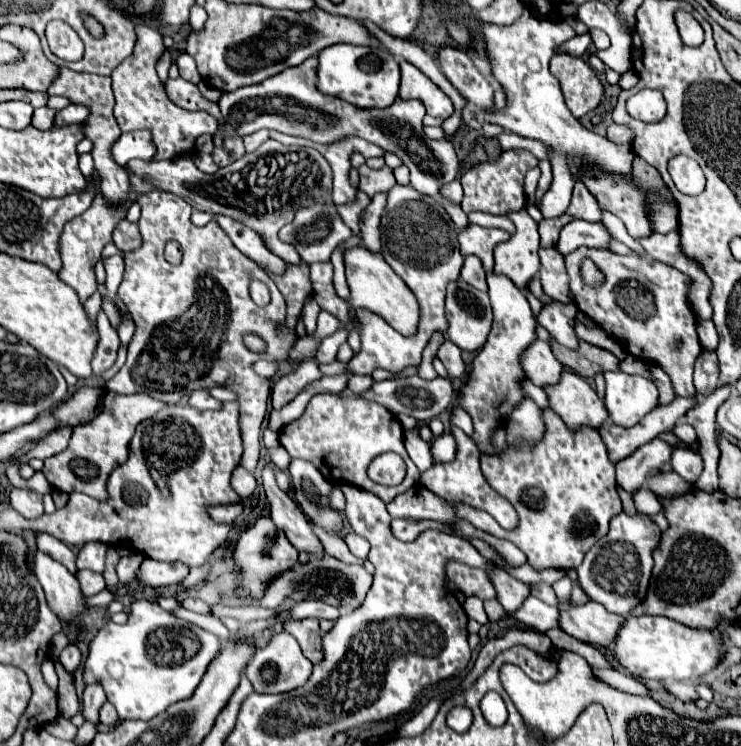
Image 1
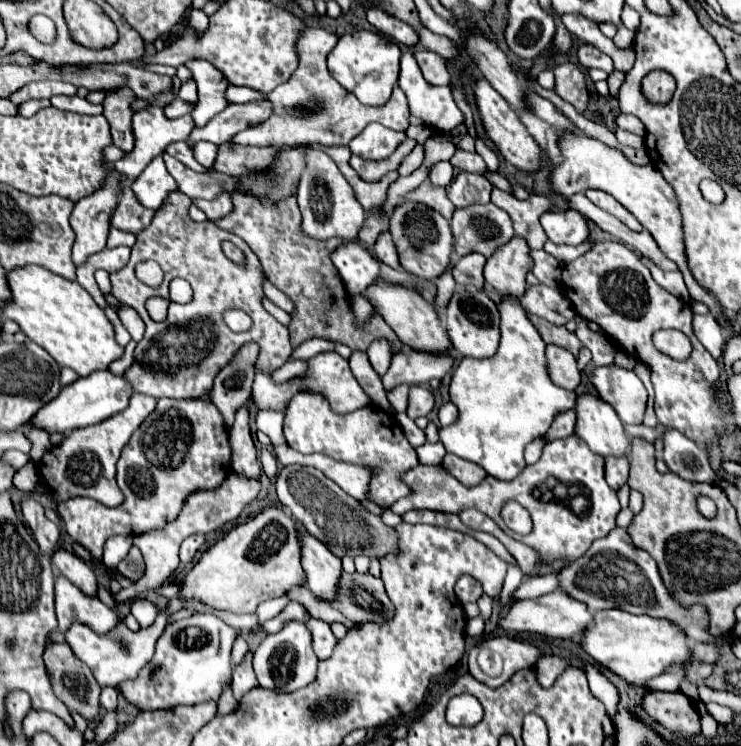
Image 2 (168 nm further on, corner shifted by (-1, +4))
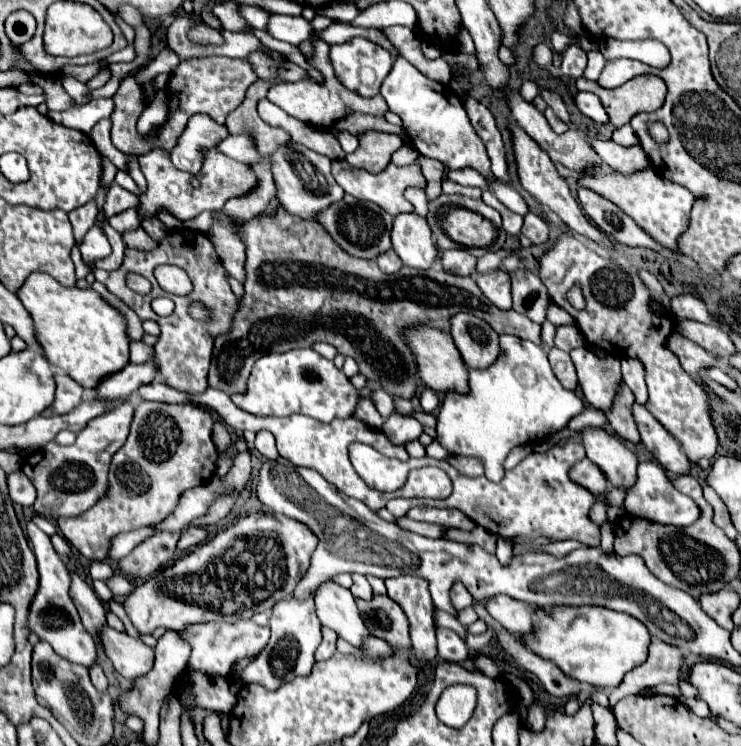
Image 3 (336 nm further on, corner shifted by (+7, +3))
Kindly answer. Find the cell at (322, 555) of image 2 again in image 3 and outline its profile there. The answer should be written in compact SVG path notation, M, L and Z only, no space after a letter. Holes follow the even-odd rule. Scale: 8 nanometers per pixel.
M330 582L320 586L316 592L316 614L320 622L332 628L346 642L362 650L364 640L372 634L358 612L354 596L346 592L346 588L338 588L338 584Z

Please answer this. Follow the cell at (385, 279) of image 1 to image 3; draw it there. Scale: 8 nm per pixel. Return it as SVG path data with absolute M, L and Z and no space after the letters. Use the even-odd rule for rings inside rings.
M412 328L404 332L406 342L410 344L410 350L414 352L416 360L418 360L418 372L420 378L424 380L424 384L428 388L432 388L434 392L456 392L456 394L466 394L468 392L468 368L452 340L450 334L446 332L438 332L434 328Z

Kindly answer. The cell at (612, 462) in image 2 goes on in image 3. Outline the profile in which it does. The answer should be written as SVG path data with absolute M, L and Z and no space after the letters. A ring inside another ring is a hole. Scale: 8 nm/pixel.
M588 458L580 460L570 468L570 480L586 490L590 490L594 496L602 494L606 488L606 480L602 480L602 472L598 472L598 466L594 466Z

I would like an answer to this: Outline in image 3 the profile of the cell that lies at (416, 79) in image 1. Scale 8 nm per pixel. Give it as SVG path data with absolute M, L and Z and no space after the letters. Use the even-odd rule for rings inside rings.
M402 56L396 58L390 74L380 88L380 94L384 96L388 108L400 116L410 142L422 156L434 158L450 170L472 168L480 172L480 176L486 180L486 186L490 188L490 184L494 182L494 174L490 172L490 158L486 154L486 146L470 124L470 118L458 94L450 92L448 86L420 74Z

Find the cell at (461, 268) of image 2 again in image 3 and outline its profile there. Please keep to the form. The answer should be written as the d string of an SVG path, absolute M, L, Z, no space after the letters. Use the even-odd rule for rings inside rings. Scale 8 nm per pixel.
M462 248L460 250L444 250L440 256L440 262L446 272L458 274L458 276L472 276L474 266L476 266L476 258Z

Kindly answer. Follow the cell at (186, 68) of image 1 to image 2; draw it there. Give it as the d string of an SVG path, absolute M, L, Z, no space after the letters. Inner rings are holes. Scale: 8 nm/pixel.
M194 79L182 83L179 89L179 97L189 103L196 103L198 100L197 85Z

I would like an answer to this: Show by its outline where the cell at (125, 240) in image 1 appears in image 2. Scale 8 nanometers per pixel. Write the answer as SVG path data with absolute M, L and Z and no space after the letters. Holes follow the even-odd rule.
M126 189L122 193L122 199L120 199L114 215L112 215L112 227L136 235L138 231L142 231L142 229L146 229L150 225L152 217L154 217L154 211L144 209L136 201L134 193L130 189Z

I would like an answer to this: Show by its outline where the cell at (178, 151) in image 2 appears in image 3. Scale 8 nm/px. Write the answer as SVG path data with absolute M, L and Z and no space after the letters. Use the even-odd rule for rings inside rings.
M218 148L208 150L204 166L202 166L200 174L196 176L200 182L200 188L194 188L190 184L190 180L192 180L190 174L176 170L170 162L170 156L166 156L166 152L162 152L162 150L154 150L146 156L140 156L138 164L140 164L142 174L148 180L148 190L144 196L140 196L138 220L158 218L158 214L162 210L166 210L180 222L186 222L186 220L194 218L198 212L220 210L230 198L234 198L234 194L248 194L248 192L252 192L252 182L258 182L258 176L254 174L250 164L236 162L236 160L228 158L226 154L222 154Z

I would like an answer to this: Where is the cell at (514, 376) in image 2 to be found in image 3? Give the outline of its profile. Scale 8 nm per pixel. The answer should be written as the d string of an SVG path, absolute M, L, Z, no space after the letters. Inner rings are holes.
M506 334L500 336L500 348L502 354L494 362L494 368L486 368L486 372L470 370L470 394L446 394L436 426L438 442L450 454L480 458L490 482L502 480L502 462L514 446L560 432L574 416L584 412L584 400L558 382L544 348ZM518 366L528 366L532 374L518 378L518 374L514 374Z

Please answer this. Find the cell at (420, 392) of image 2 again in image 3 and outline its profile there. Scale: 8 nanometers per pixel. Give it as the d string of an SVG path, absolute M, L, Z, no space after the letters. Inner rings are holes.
M392 414L384 426L382 432L388 436L388 440L392 444L404 446L406 442L418 440L422 434L422 424L418 424L418 420L414 420L412 416L402 416L402 414Z

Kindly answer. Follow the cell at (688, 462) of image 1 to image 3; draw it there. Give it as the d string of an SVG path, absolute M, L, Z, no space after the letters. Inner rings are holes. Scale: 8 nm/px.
M638 402L632 404L632 416L640 432L640 442L652 452L652 456L672 474L686 474L690 470L690 460L682 452L682 446L658 424L658 420L646 412Z

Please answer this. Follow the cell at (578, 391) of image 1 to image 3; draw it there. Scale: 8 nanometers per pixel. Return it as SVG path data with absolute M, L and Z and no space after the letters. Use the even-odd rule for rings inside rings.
M584 428L582 444L586 448L586 458L602 470L612 488L632 490L638 478L638 458L630 448L602 428Z

